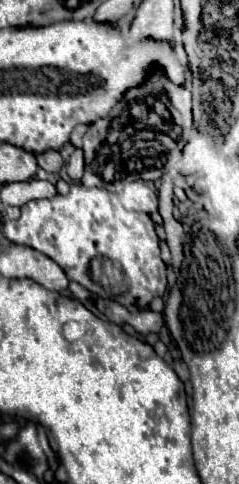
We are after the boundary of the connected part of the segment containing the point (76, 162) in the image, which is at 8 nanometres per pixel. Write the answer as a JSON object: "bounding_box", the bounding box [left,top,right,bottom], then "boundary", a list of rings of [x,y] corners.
{"bounding_box":[66,150,84,182],"boundary":[[[74,150],[74,152],[72,152],[66,170],[68,170],[68,176],[70,176],[72,180],[76,180],[76,182],[80,180],[80,176],[82,176],[82,172],[84,172],[84,158],[82,158],[82,152],[80,152],[80,150]]]}

